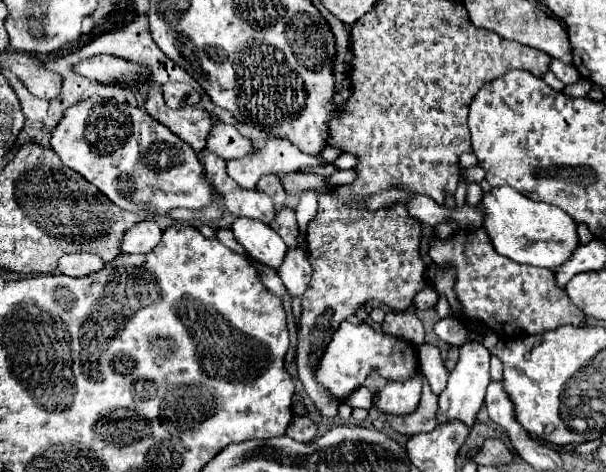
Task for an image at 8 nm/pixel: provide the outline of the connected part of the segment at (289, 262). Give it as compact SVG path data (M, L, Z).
M289 248L277 274L283 280L289 294L301 296L311 278L311 264L307 260L307 250L305 248Z

